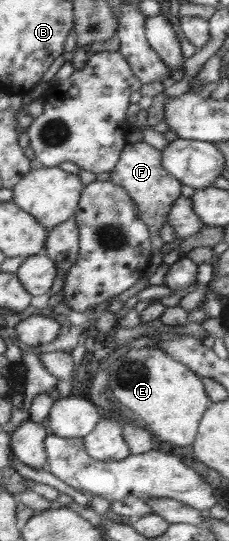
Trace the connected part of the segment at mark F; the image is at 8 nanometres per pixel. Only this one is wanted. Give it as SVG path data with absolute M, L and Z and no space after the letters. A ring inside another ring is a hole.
M146 142L127 143L119 155L119 161L110 171L110 181L115 185L123 187L124 191L131 196L133 203L138 209L138 215L147 224L151 233L151 259L148 268L143 275L145 278L155 273L157 268L162 263L162 247L164 243L159 238L162 225L167 222L167 216L171 211L173 202L182 196L182 184L178 179L167 173L167 170L162 166L161 152L155 147Z

